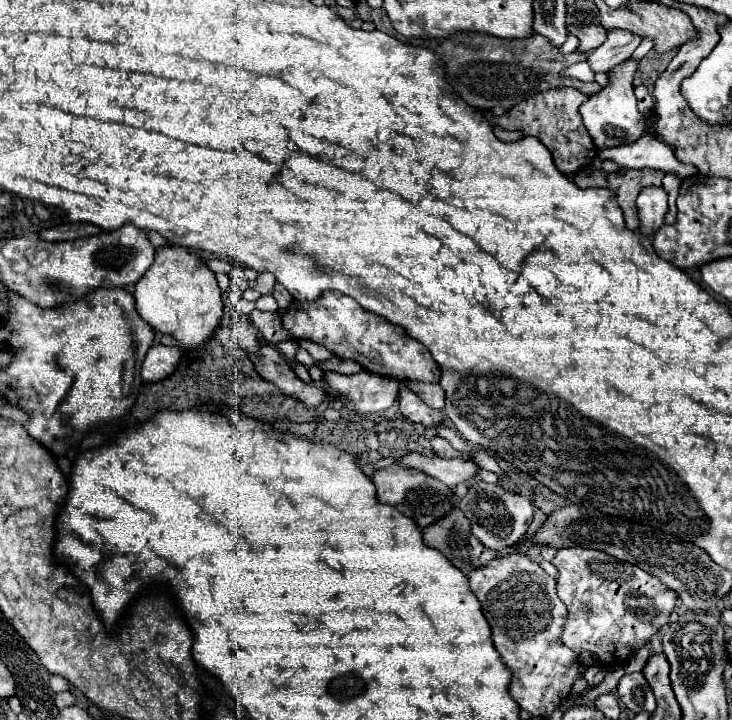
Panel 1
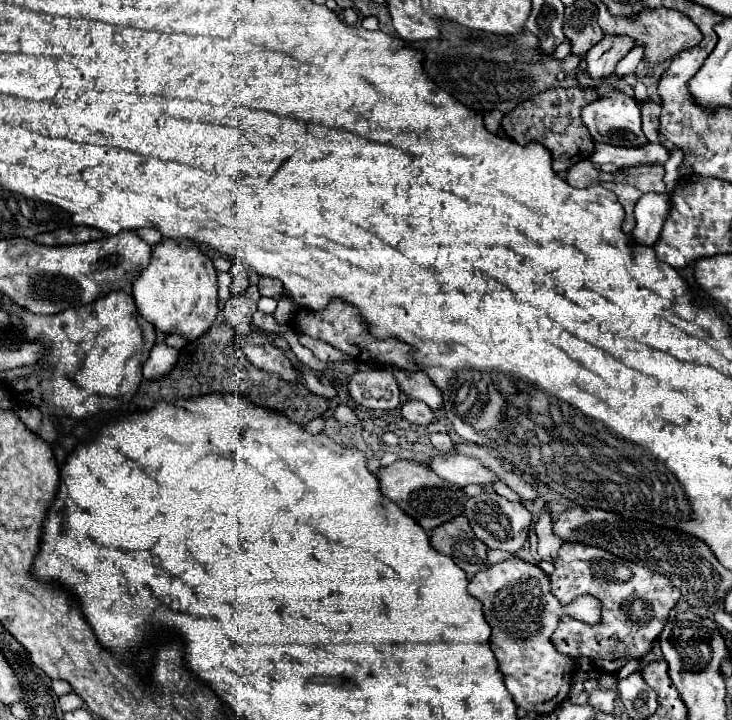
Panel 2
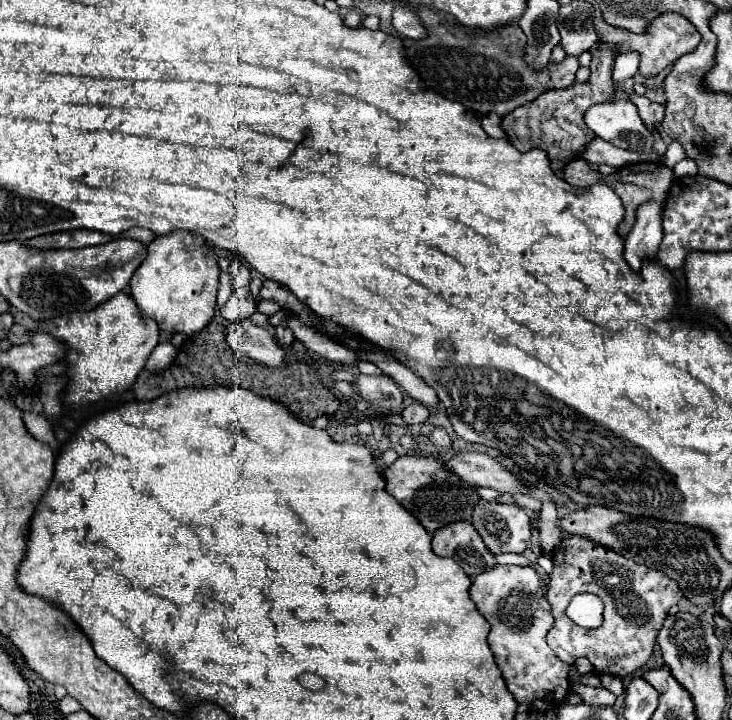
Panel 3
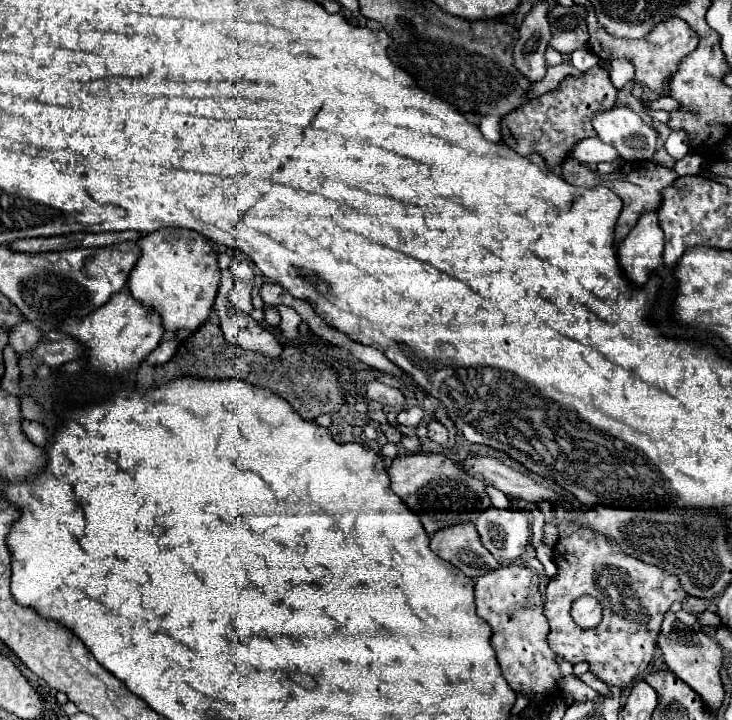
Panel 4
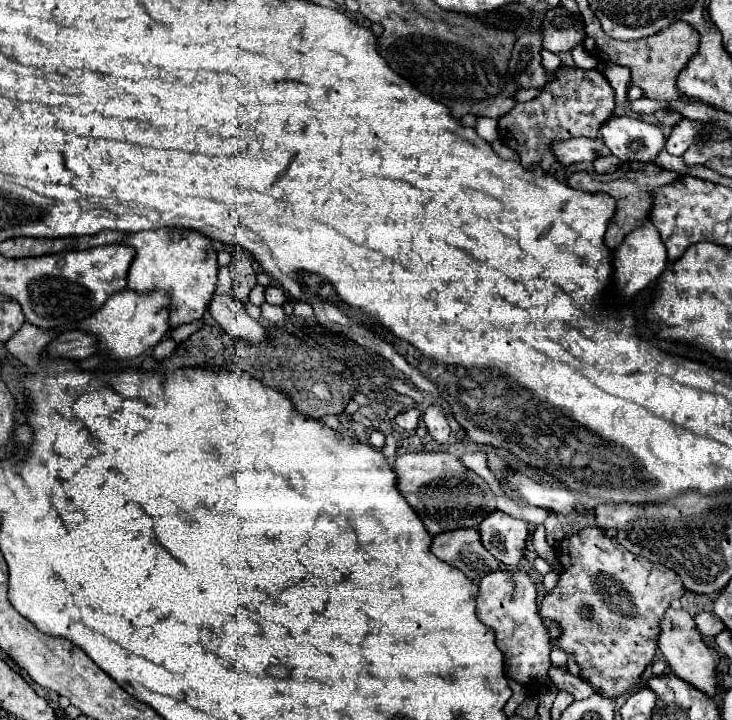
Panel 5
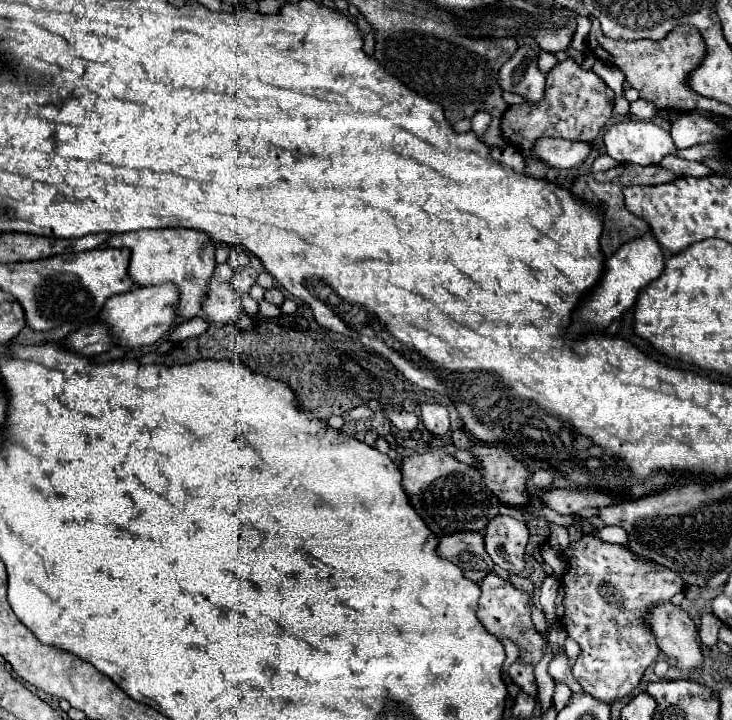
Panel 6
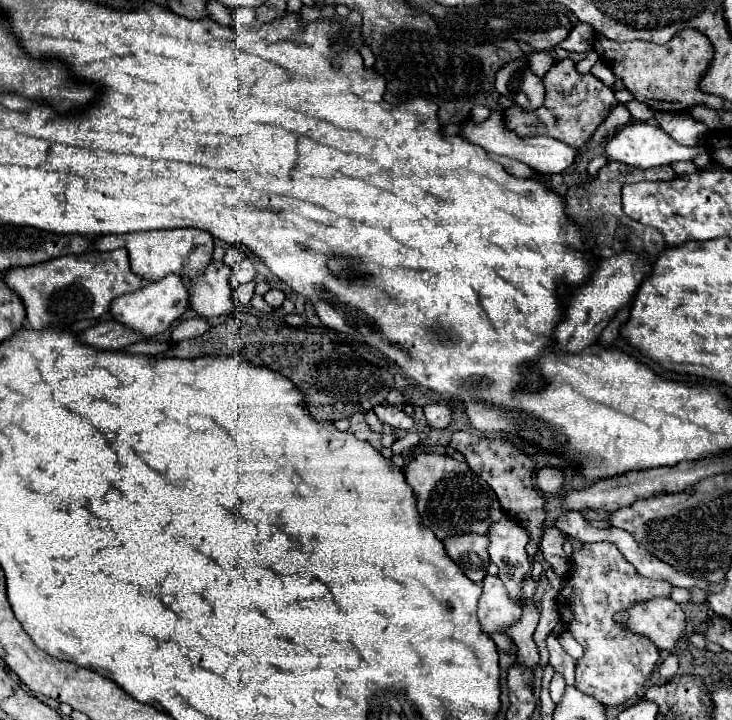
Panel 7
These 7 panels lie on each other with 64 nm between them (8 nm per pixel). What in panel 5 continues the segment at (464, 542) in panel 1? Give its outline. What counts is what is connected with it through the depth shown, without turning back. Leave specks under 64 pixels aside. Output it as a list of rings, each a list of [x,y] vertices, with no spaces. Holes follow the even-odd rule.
[[[460,528],[438,534],[432,544],[432,554],[462,570],[472,582],[480,582],[490,572],[498,570],[496,558],[482,546],[480,532],[474,528]]]

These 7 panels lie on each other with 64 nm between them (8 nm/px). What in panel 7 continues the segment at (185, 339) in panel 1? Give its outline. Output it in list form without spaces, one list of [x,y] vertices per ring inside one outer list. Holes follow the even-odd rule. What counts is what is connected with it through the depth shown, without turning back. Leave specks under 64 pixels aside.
[[[176,228],[176,230],[152,230],[152,232],[132,232],[120,236],[96,236],[93,250],[109,252],[117,248],[126,248],[130,254],[132,270],[144,276],[148,282],[156,282],[166,274],[180,274],[186,282],[200,276],[204,266],[212,260],[212,234],[198,228]]]

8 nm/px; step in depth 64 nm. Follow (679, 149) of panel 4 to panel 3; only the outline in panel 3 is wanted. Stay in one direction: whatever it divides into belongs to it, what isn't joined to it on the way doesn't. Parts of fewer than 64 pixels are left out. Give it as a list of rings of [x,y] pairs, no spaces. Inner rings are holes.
[[[672,140],[672,144],[668,146],[668,150],[666,150],[666,166],[668,168],[674,168],[674,164],[676,162],[680,162],[680,160],[684,160],[686,158],[686,154],[684,154],[684,148],[682,148],[682,144],[680,142],[676,142],[676,140]]]

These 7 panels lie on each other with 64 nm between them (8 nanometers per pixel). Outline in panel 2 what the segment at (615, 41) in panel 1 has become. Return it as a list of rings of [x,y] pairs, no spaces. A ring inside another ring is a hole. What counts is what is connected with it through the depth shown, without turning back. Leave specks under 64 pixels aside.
[[[604,36],[596,46],[586,52],[590,78],[608,78],[616,64],[632,50],[632,42],[628,38],[608,38]]]

